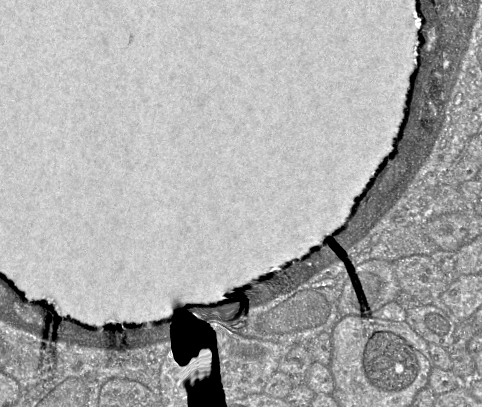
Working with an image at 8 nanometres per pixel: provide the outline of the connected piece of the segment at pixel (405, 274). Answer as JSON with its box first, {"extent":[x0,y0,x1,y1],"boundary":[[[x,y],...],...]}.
{"extent":[393,255,452,305],"boundary":[[[413,255],[393,264],[401,291],[410,294],[422,305],[431,305],[440,299],[452,278],[429,255]]]}

